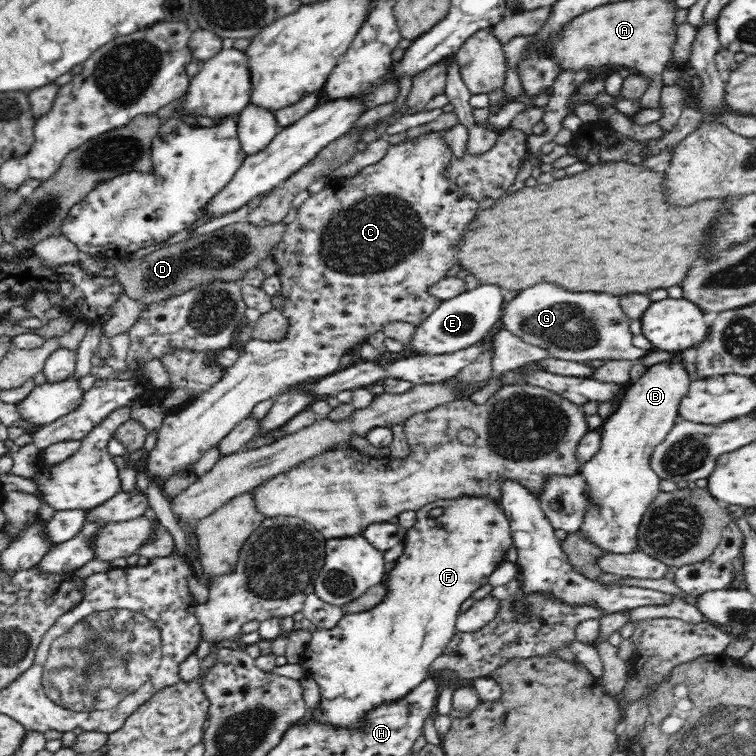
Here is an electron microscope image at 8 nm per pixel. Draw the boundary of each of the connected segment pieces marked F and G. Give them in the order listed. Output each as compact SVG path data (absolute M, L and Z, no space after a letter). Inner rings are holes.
M464 495L458 498L438 499L434 502L421 506L417 511L417 519L415 523L406 529L403 536L403 552L394 562L393 567L386 574L384 578L385 592L383 599L378 605L372 609L358 612L355 614L348 614L342 616L342 620L332 628L332 630L318 630L311 633L311 640L305 646L302 665L306 670L306 676L310 676L316 680L321 692L321 705L313 712L312 719L320 723L328 723L330 725L342 726L344 728L359 727L363 721L363 716L372 708L379 704L397 701L405 694L408 694L413 688L416 688L421 682L424 682L429 676L429 666L438 658L442 656L447 644L452 640L452 636L456 634L456 620L460 613L460 608L478 588L489 584L489 577L498 570L500 564L508 560L508 550L514 547L512 540L512 531L510 530L510 521L501 507L501 504L494 499L482 497L482 495ZM432 508L442 508L443 514L439 518L430 519L427 517L428 512Z
M552 284L530 286L528 290L522 290L514 300L504 304L499 328L506 329L527 344L548 350L552 358L576 363L588 360L632 360L636 362L650 352L633 346L630 320L624 316L618 296L596 292L594 294L570 294Z

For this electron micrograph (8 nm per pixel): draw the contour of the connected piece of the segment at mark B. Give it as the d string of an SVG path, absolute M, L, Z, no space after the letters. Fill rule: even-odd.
M672 353L671 355L672 360L658 362L648 367L640 378L631 382L630 387L622 394L620 403L616 404L613 413L598 429L601 444L596 456L591 462L581 466L580 473L588 481L592 506L588 508L588 514L580 529L586 531L588 539L592 539L596 545L606 549L608 553L624 554L637 550L637 534L642 517L659 492L660 478L650 467L650 455L654 447L666 438L677 422L680 402L688 393L691 383L683 354Z

